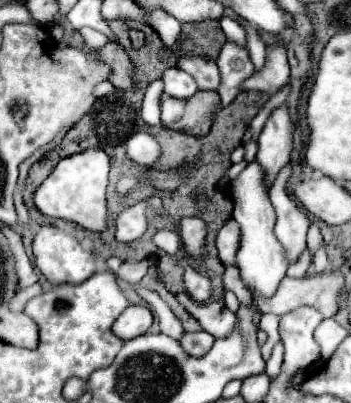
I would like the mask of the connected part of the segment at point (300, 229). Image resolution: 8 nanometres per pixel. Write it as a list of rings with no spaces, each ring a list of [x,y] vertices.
[[[288,162],[278,172],[274,184],[270,186],[272,188],[270,200],[278,214],[276,236],[282,242],[282,246],[286,248],[288,260],[294,262],[306,248],[306,232],[310,226],[310,218],[308,218],[308,212],[304,212],[304,208],[300,208],[300,204],[294,200],[294,196],[288,194],[288,190],[286,190],[290,174],[292,174],[292,164]]]

